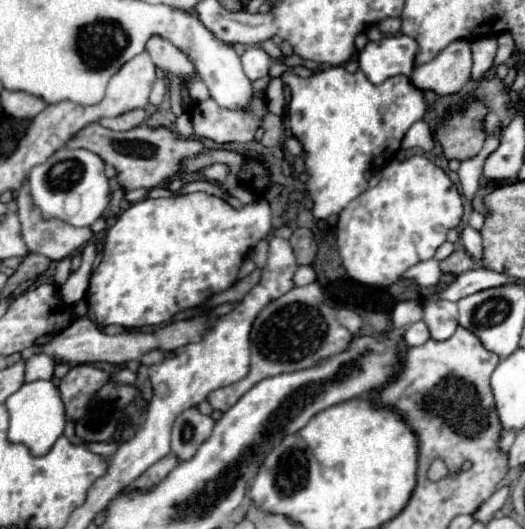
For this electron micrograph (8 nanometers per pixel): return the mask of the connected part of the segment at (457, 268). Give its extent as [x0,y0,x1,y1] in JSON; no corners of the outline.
[441,252,469,274]

